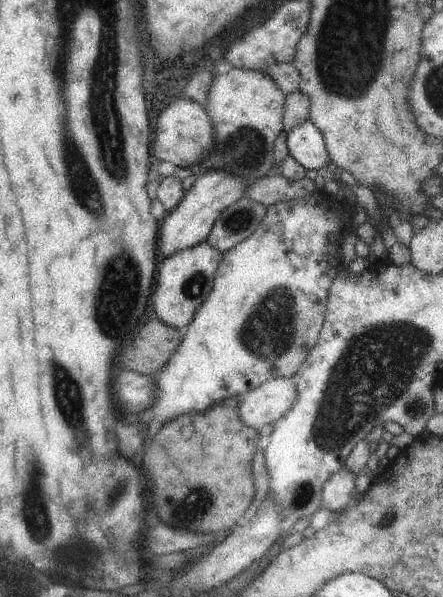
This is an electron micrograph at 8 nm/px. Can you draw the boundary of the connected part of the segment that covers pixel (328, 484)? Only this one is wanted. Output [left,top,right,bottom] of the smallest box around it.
[320,467,355,512]

